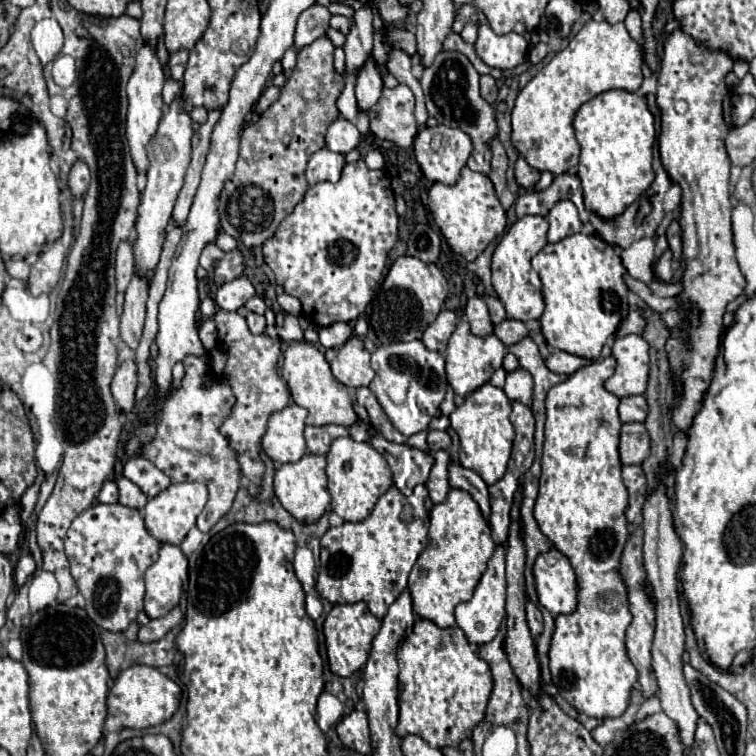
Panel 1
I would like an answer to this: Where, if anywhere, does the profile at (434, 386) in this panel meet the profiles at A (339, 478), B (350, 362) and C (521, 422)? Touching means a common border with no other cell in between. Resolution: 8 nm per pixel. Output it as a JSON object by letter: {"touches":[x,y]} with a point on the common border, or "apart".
{"A":"apart","B":{"touches":[372,368]},"C":"apart"}

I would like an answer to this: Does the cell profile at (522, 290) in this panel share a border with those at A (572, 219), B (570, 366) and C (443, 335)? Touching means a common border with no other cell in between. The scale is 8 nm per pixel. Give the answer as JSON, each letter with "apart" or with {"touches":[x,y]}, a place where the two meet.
{"A":{"touches":[547,229]},"B":"apart","C":"apart"}

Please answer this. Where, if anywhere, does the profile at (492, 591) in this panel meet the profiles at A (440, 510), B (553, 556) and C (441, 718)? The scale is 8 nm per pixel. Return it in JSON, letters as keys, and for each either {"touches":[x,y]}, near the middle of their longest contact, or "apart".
{"A":{"touches":[474,587]},"B":"apart","C":{"touches":[464,635]}}

